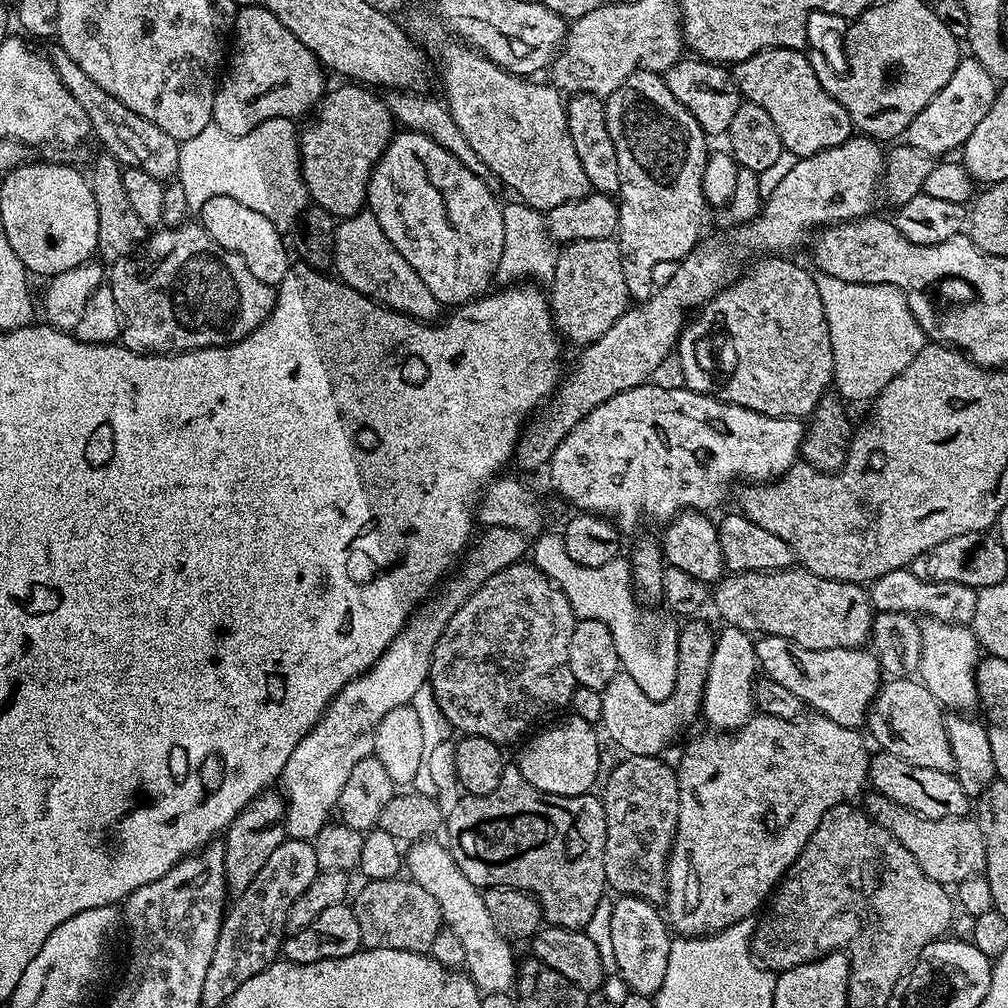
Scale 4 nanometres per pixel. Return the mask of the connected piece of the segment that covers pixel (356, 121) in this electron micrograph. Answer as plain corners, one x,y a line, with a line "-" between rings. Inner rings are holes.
355,82
341,85
325,91
314,109
316,121
298,132
300,170
308,199
335,218
353,216
365,207
372,168
394,135
392,112
371,87

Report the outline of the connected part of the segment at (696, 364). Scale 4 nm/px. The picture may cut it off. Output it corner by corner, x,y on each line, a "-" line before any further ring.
768,254
760,260
752,269
741,275
739,279
728,285
718,297
720,304
720,316
724,320
715,320
714,317
708,316
705,320
697,322
693,328
685,327
681,331
679,341
674,349
675,355
680,355
680,372
684,375
682,380
683,387
701,392
707,396
717,396
719,400
724,400
728,404
737,404
746,406
746,410
754,410
758,414
767,416
791,416
793,418
811,417
812,411
818,406
818,402
833,387
834,377
834,354
830,346
830,330
826,326
826,314
822,306
822,298
818,294
816,285
816,276
808,273
800,264
795,264
792,258
785,258
780,254

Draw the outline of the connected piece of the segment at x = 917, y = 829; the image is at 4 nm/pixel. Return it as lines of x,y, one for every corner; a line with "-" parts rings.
873,791
868,800
866,811
873,822
882,826
910,854
914,854
914,862
922,866
926,878
934,878
934,882
945,886
955,886
966,878
981,875
986,866
986,838
982,838
982,830
975,819
955,816
954,818
926,818
914,810
906,810
906,806
898,806
882,793

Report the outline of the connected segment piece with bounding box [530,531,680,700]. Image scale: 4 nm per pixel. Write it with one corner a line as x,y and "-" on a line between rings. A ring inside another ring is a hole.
546,532
537,535
531,545
531,563
542,569
554,583
559,584
576,617
606,622
610,634
614,634
614,646
618,650
621,669
638,682
646,698
669,698
678,667
680,628
677,625
663,624
660,620
648,620
632,586
632,566
627,559
617,558
606,562
606,566
587,568
574,562
574,558
566,554
563,535
556,533
555,536
552,532

